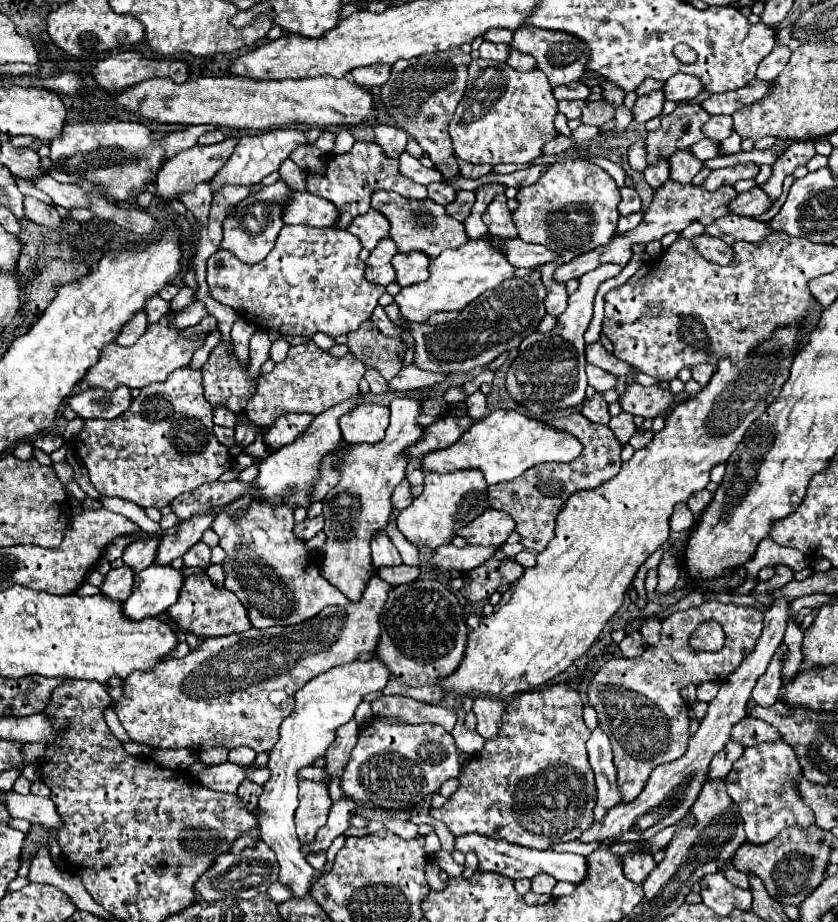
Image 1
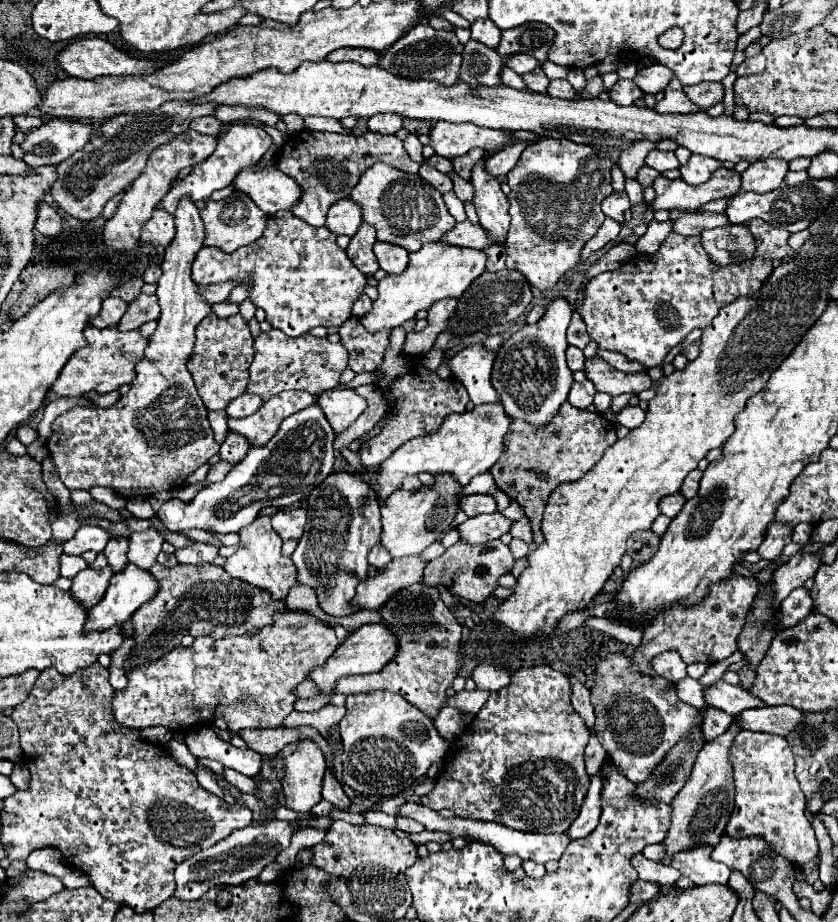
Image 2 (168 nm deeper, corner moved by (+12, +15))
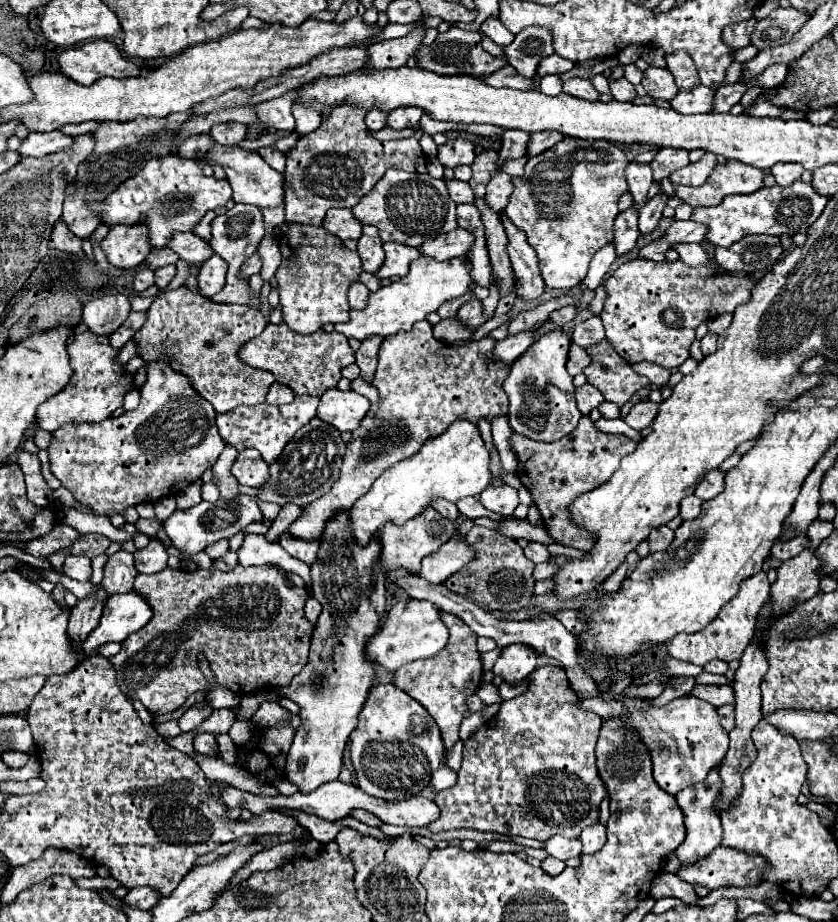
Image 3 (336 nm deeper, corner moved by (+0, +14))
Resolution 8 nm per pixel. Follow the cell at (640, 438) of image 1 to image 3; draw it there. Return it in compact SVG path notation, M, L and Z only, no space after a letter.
M640 401L640 403L636 403L636 405L630 409L630 413L624 417L624 421L626 421L632 429L642 431L642 429L646 429L646 427L652 425L656 413L658 413L658 405L656 405L656 403L652 403L652 401Z

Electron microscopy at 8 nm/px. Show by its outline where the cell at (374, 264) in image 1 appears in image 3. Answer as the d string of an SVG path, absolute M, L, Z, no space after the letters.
M364 225L364 233L358 239L358 255L362 259L362 269L368 273L376 273L384 261L382 239L378 237L378 229Z

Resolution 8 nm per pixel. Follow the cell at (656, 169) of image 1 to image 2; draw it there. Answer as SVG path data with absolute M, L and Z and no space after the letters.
M642 166L642 168L640 168L640 172L638 172L638 182L640 182L640 186L642 186L642 188L648 188L648 186L652 186L652 182L654 182L658 176L660 176L660 174L658 174L658 172L654 172L652 168Z

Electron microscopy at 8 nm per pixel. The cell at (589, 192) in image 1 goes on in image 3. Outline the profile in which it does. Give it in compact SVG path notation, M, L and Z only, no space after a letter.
M564 137L558 145L546 149L546 153L540 153L536 157L532 157L526 167L524 167L524 175L522 177L514 177L514 193L510 197L510 203L508 207L504 209L504 213L514 221L516 227L520 227L522 231L526 231L526 237L528 237L528 243L532 245L532 249L536 251L538 255L538 267L540 267L540 273L542 273L542 279L546 281L546 287L556 287L556 289L572 289L576 285L580 285L586 277L586 269L590 265L590 259L592 255L604 247L606 243L610 243L614 239L614 217L618 215L618 199L622 193L626 193L628 185L626 185L626 177L624 177L624 167L628 165L628 159L624 155L624 151L610 143L610 141L586 141L586 139L576 139L576 137Z

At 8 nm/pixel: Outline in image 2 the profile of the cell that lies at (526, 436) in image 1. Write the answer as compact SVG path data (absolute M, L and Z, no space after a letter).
M482 404L472 412L450 414L434 434L408 440L380 464L378 474L368 480L376 500L384 504L392 492L402 488L406 476L416 476L420 472L428 472L432 476L450 474L460 486L466 486L474 476L488 472L498 462L498 456L502 454L502 440L510 428L510 422L512 420L504 416L500 404Z

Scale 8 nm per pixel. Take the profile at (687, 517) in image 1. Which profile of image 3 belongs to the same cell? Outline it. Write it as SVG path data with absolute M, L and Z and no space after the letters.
M688 495L688 497L684 497L682 499L682 503L680 503L680 517L686 521L690 521L690 519L696 519L698 515L700 515L700 505L702 505L702 501L696 497L696 495Z

